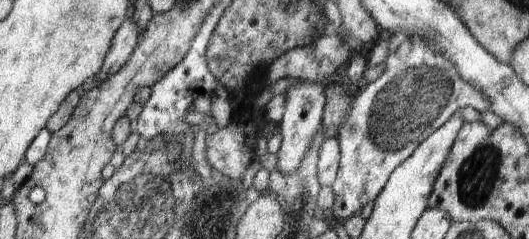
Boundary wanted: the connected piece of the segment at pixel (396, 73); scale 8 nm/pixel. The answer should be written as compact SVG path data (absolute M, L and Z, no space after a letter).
M397 33L384 36L384 40L389 45L389 55L383 65L385 71L376 81L353 94L353 107L339 135L340 165L336 179L330 185L335 196L330 212L341 221L357 215L366 203L373 201L389 181L390 174L417 149L419 142L425 141L434 131L443 127L456 111L463 107L473 107L479 112L489 111L489 99L465 83L453 63L449 63L449 59L445 59L441 53L433 53L421 37Z

